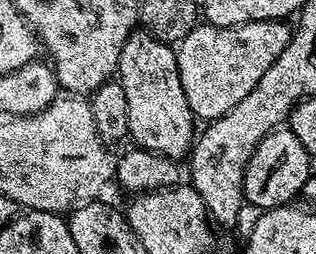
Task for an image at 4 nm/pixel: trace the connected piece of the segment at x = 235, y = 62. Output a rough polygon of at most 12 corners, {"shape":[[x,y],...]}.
{"shape":[[290,24],[193,27],[176,44],[194,116],[212,121],[259,85]]}

